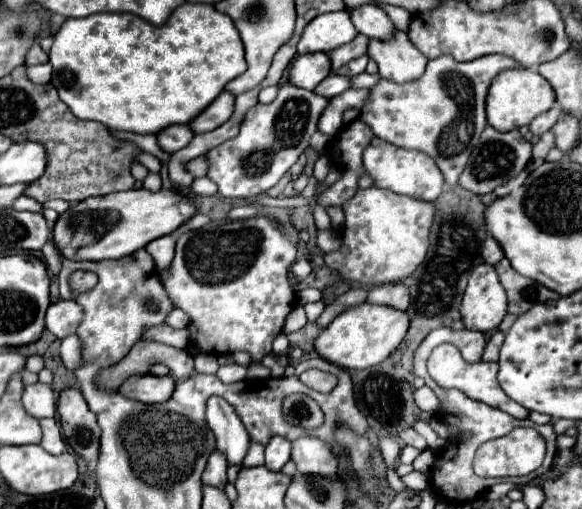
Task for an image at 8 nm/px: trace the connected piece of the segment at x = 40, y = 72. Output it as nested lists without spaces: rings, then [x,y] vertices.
[[[44,63],[44,65],[36,65],[36,67],[28,67],[28,73],[34,83],[48,83],[50,75],[52,75],[52,65]]]

